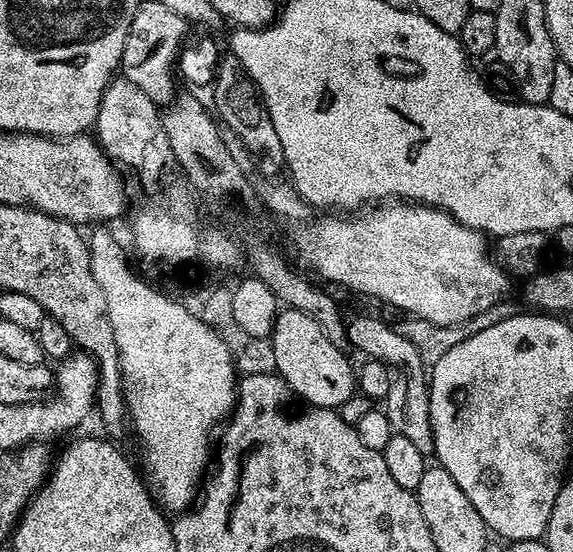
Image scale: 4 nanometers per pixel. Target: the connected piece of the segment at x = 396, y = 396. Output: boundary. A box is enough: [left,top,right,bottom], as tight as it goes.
[347,316,435,458]

